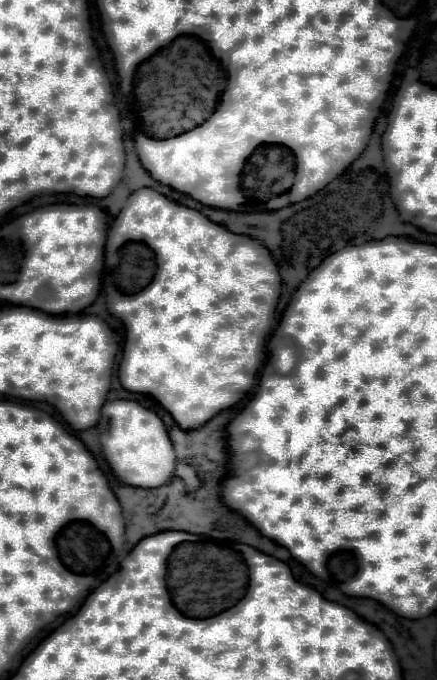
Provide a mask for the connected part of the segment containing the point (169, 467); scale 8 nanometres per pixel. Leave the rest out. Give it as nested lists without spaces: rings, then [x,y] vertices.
[[[133,399],[109,401],[101,409],[101,421],[97,427],[101,429],[99,443],[103,455],[111,465],[113,473],[123,483],[151,489],[151,487],[161,487],[173,475],[177,463],[175,449],[169,439],[165,423],[155,411],[143,407],[139,401]]]

